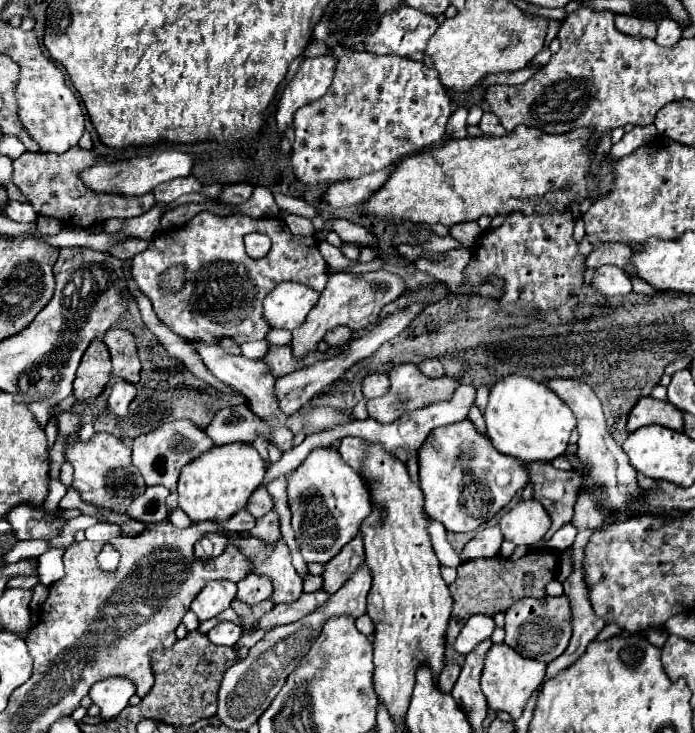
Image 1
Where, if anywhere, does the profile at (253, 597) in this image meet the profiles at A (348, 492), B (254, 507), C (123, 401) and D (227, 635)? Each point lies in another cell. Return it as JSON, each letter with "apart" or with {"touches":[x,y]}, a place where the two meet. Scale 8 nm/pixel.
{"A":"apart","B":"apart","C":"apart","D":"apart"}

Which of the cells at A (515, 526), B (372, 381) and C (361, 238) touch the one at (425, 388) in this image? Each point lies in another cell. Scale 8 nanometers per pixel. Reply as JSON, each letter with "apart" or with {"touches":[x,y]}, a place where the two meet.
{"A":"apart","B":{"touches":[388,388]},"C":"apart"}

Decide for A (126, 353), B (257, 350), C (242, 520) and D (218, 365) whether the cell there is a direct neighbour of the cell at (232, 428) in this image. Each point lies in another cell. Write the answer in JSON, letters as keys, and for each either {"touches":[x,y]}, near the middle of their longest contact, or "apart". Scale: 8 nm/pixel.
{"A":"apart","B":"apart","C":"apart","D":{"touches":[261,418]}}

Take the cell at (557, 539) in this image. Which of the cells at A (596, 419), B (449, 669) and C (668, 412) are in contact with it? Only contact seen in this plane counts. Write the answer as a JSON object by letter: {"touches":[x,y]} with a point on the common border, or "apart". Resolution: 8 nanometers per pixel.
{"A":{"touches":[574,526]},"B":"apart","C":"apart"}

